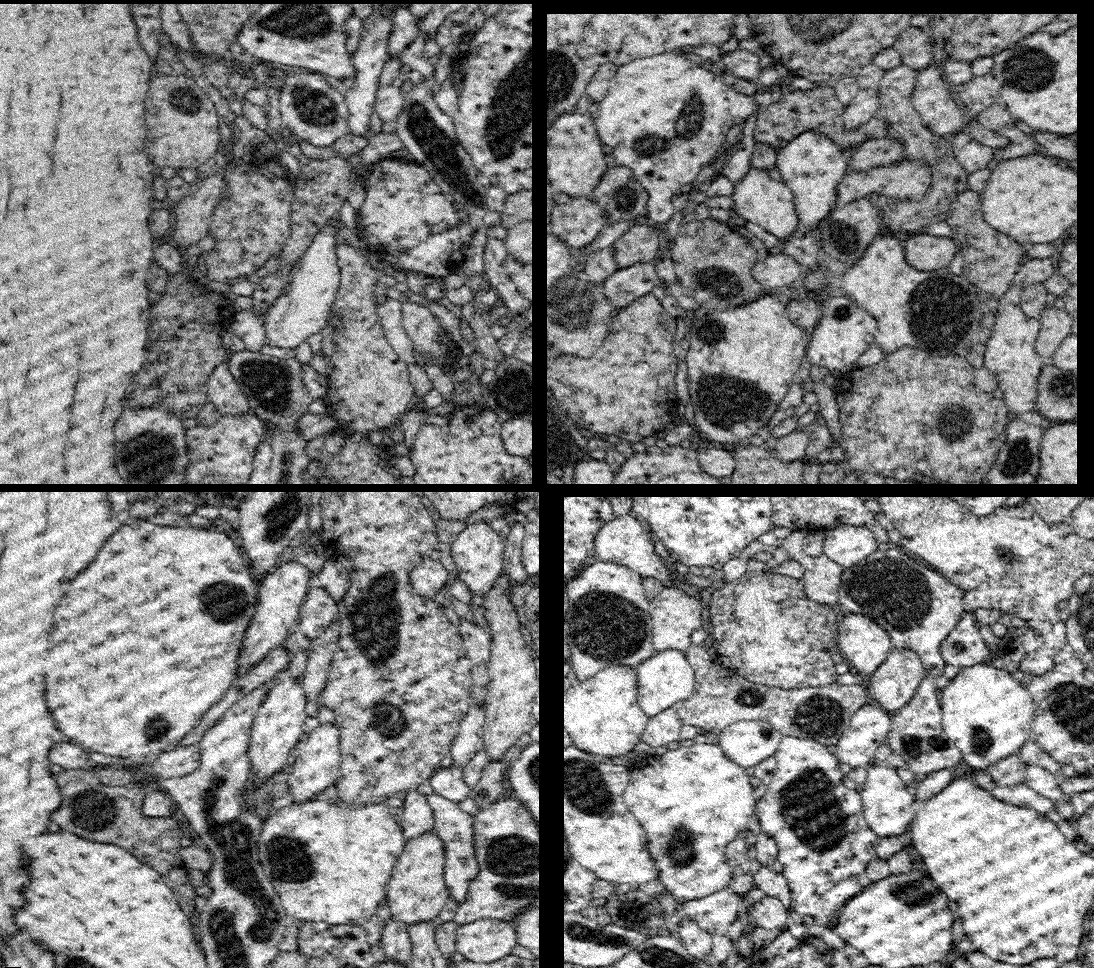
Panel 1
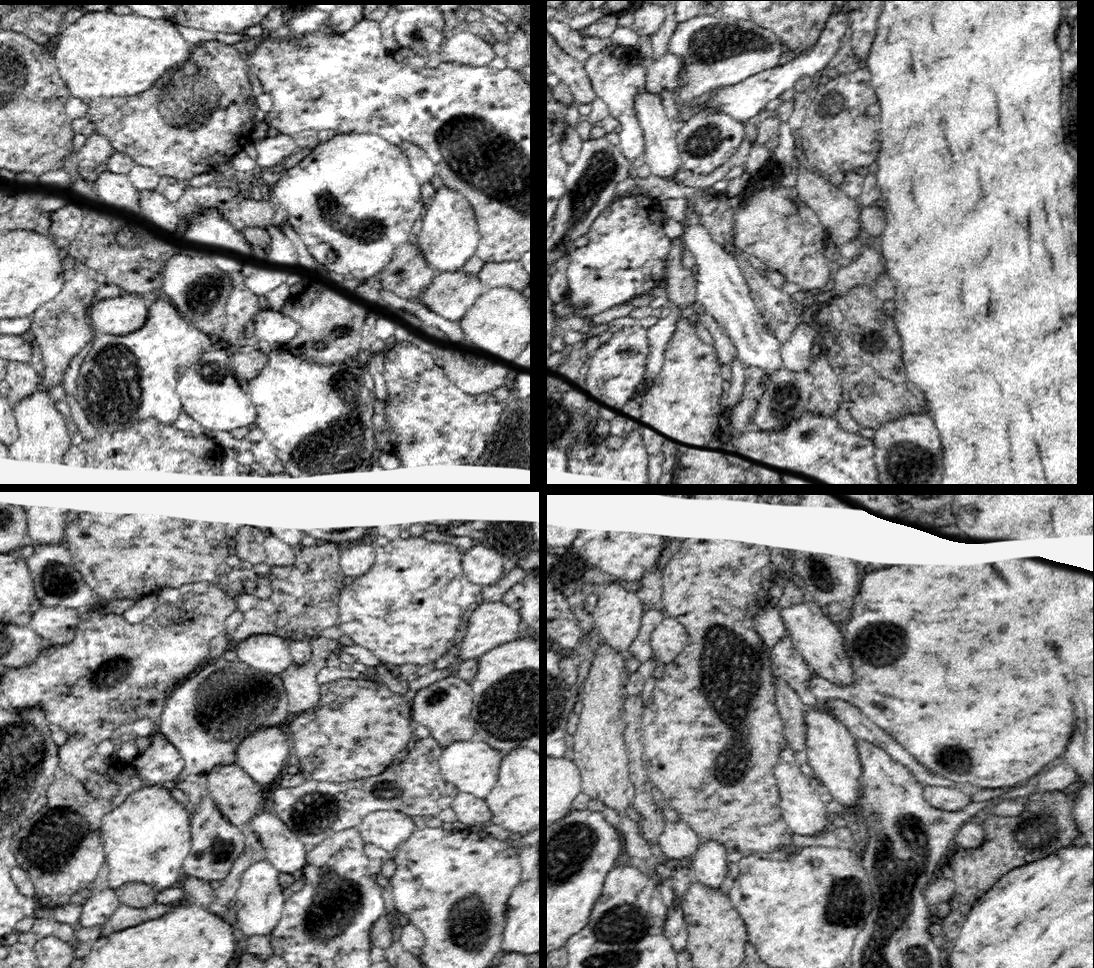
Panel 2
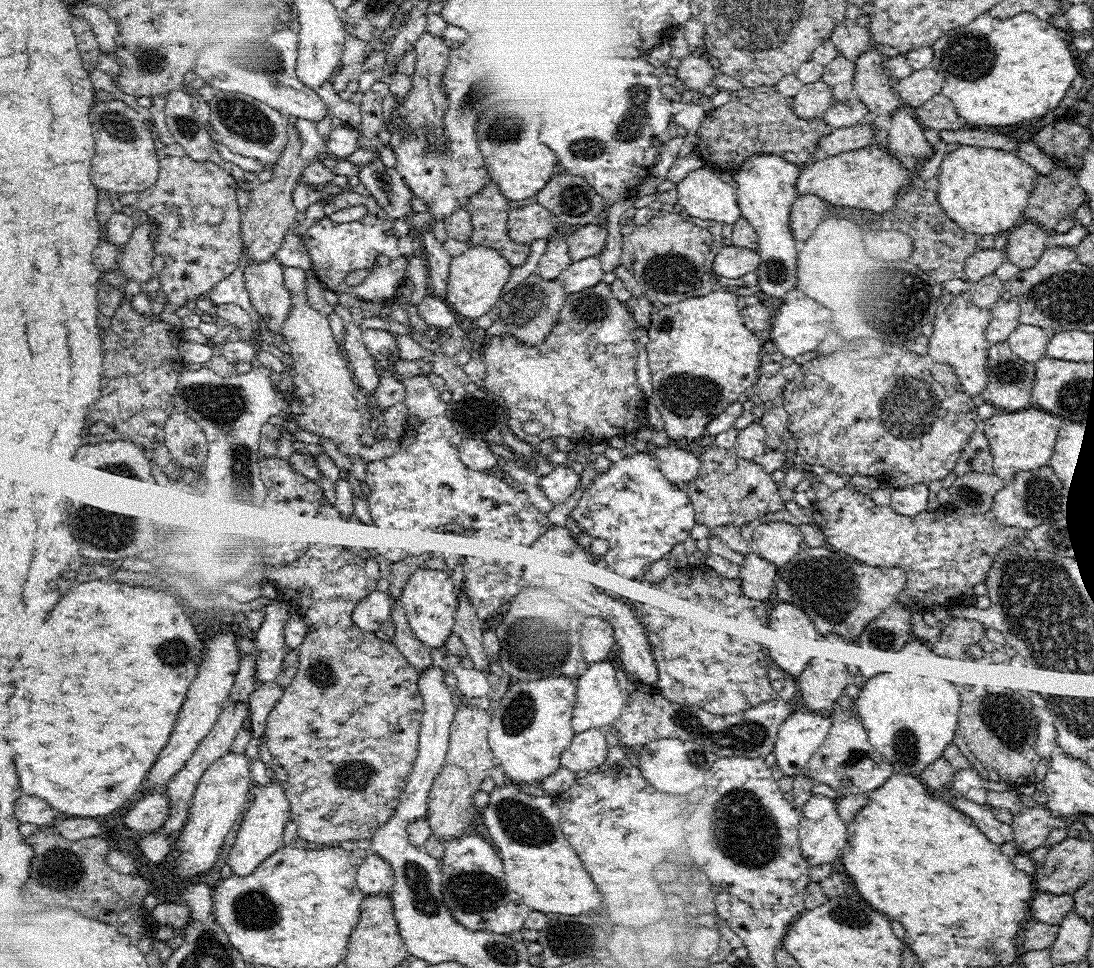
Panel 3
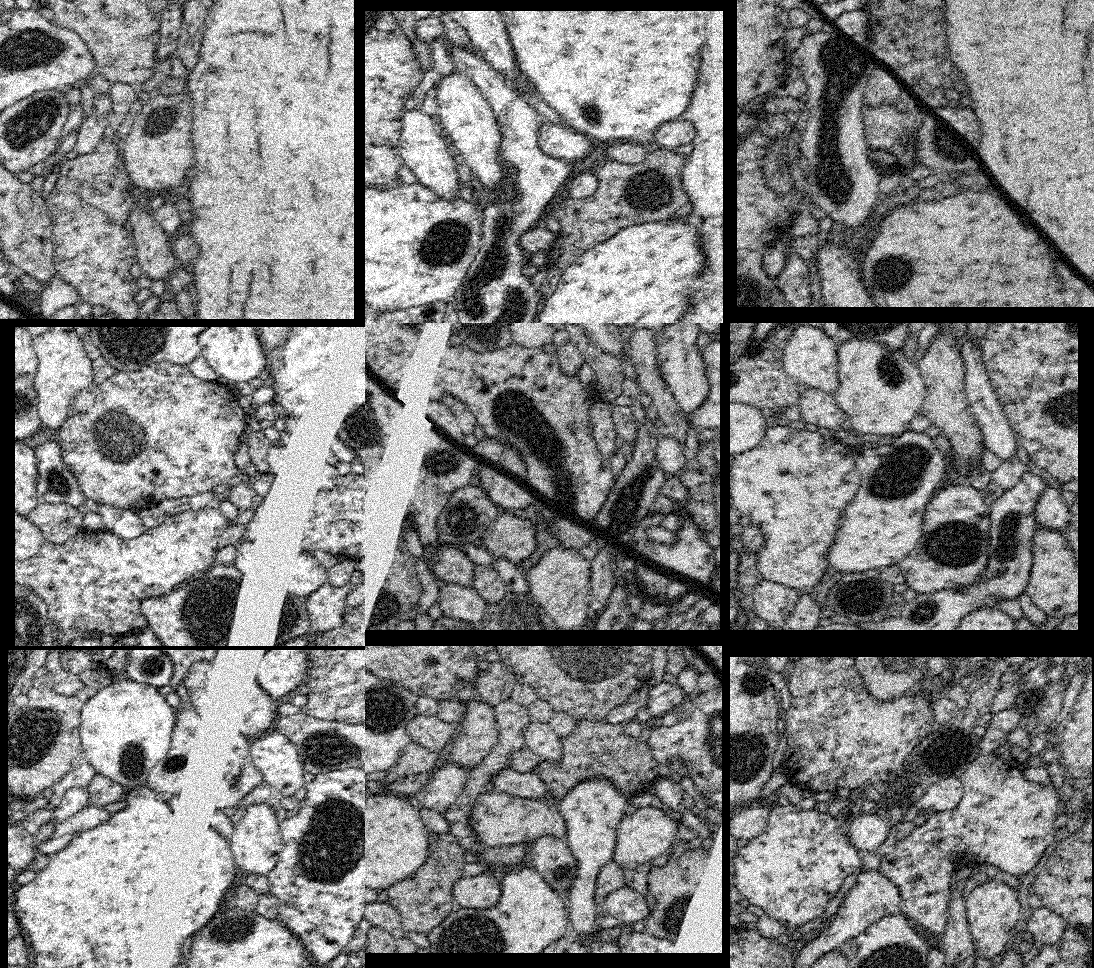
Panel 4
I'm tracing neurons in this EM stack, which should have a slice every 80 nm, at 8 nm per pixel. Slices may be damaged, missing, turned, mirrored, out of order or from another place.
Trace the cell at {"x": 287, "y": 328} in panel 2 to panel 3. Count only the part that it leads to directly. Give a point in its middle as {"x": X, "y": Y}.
{"x": 732, "y": 263}

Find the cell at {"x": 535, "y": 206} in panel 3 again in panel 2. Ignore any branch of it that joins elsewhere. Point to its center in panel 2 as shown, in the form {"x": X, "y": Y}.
{"x": 452, "y": 294}

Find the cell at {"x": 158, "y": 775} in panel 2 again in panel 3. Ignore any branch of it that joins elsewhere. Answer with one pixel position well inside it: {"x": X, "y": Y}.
{"x": 882, "y": 639}

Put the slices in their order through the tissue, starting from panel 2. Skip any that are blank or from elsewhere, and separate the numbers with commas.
2, 1, 4, 3

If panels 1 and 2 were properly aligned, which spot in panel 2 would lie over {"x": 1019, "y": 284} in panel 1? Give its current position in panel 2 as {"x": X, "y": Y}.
{"x": 30, "y": 357}

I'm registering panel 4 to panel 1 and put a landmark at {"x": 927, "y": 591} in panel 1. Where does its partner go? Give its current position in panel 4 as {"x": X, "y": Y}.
{"x": 185, "y": 612}

